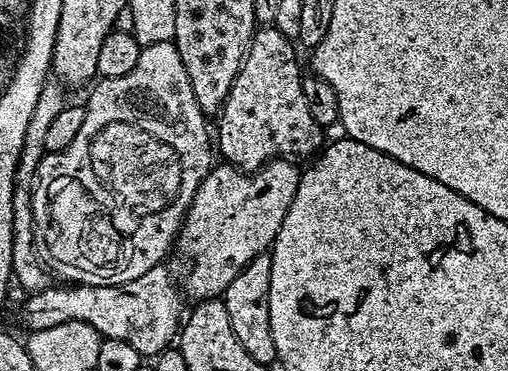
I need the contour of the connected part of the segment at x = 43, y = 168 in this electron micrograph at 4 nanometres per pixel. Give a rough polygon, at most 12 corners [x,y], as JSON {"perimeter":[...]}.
{"perimeter":[[173,40],[84,100],[30,194],[70,284],[159,267],[212,132]]}

